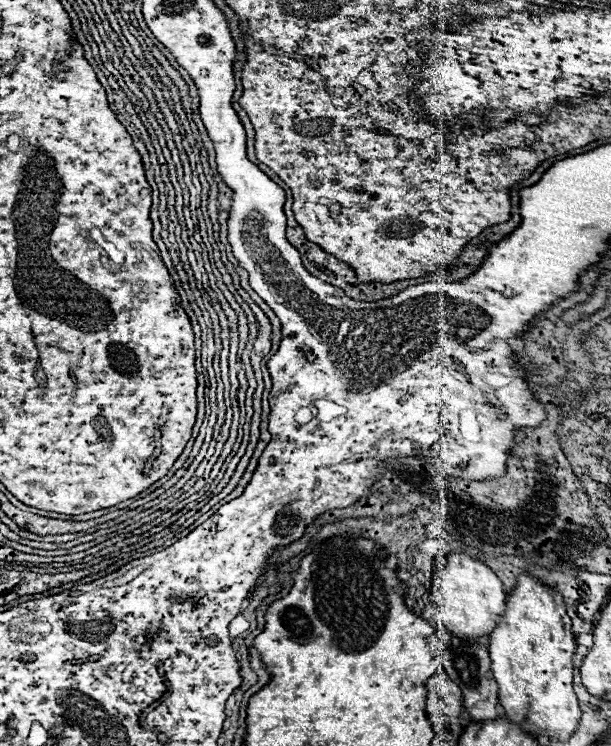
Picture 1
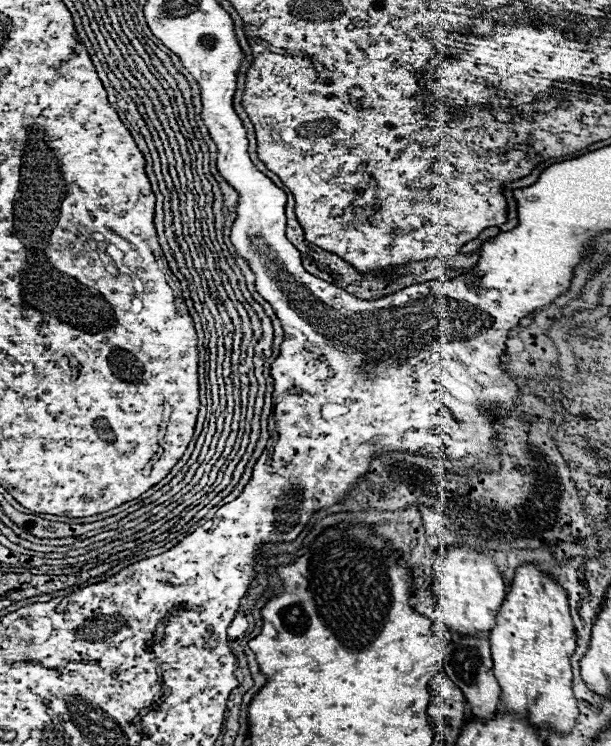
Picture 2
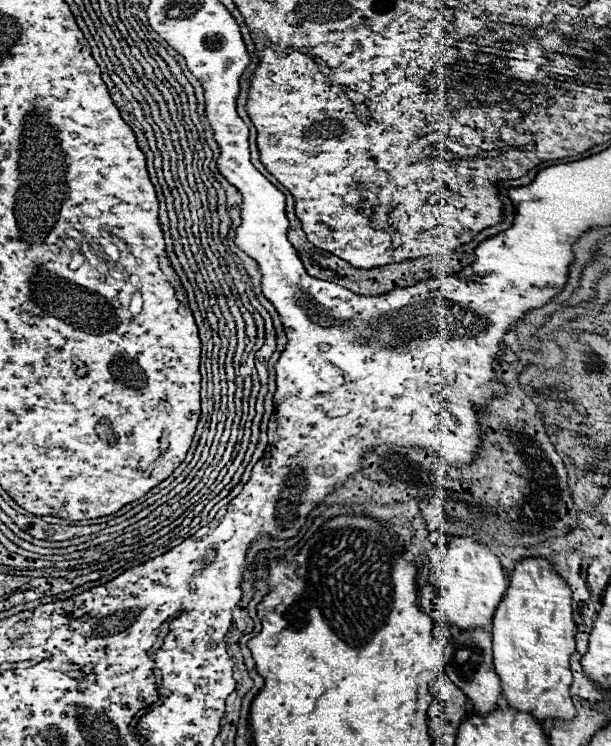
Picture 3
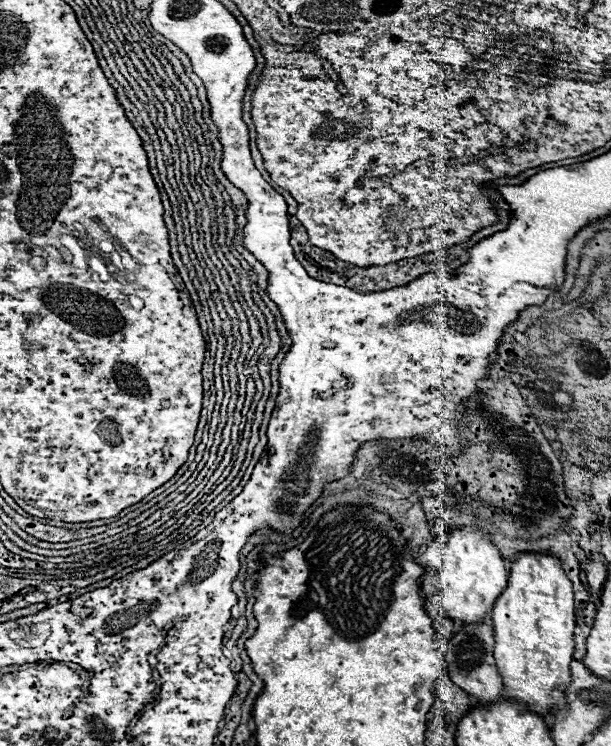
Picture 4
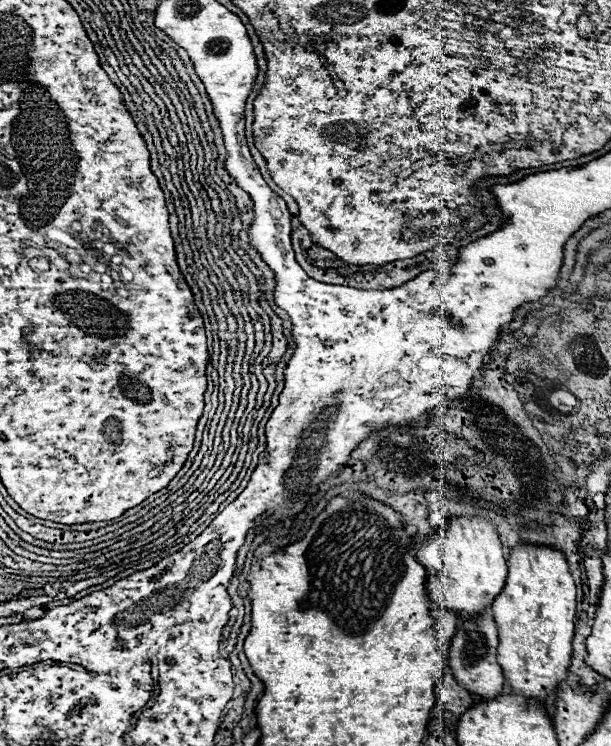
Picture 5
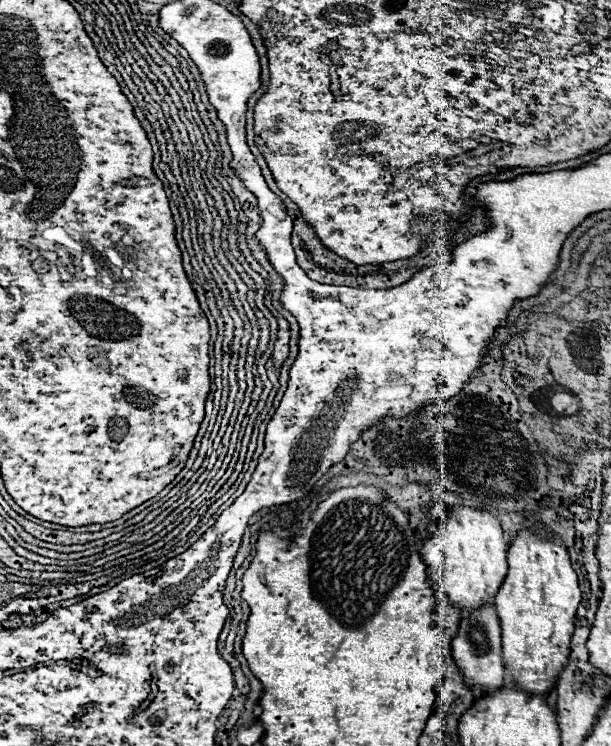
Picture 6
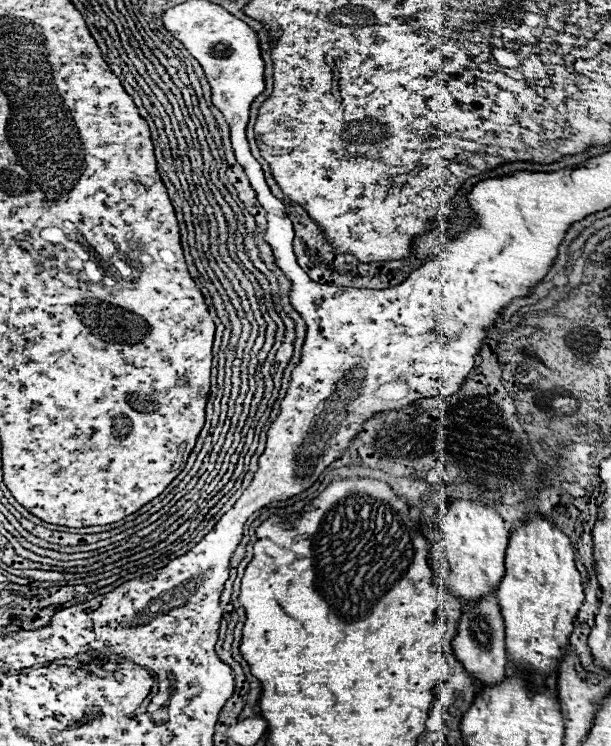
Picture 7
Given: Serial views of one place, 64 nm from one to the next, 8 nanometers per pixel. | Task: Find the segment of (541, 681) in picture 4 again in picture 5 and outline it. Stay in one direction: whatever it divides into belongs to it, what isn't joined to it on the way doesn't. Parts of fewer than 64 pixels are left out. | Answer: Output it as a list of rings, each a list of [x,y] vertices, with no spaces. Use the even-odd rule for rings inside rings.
[[[516,544],[508,556],[508,580],[492,604],[498,622],[498,664],[512,692],[544,702],[566,678],[576,618],[576,584],[566,556],[550,546]]]

